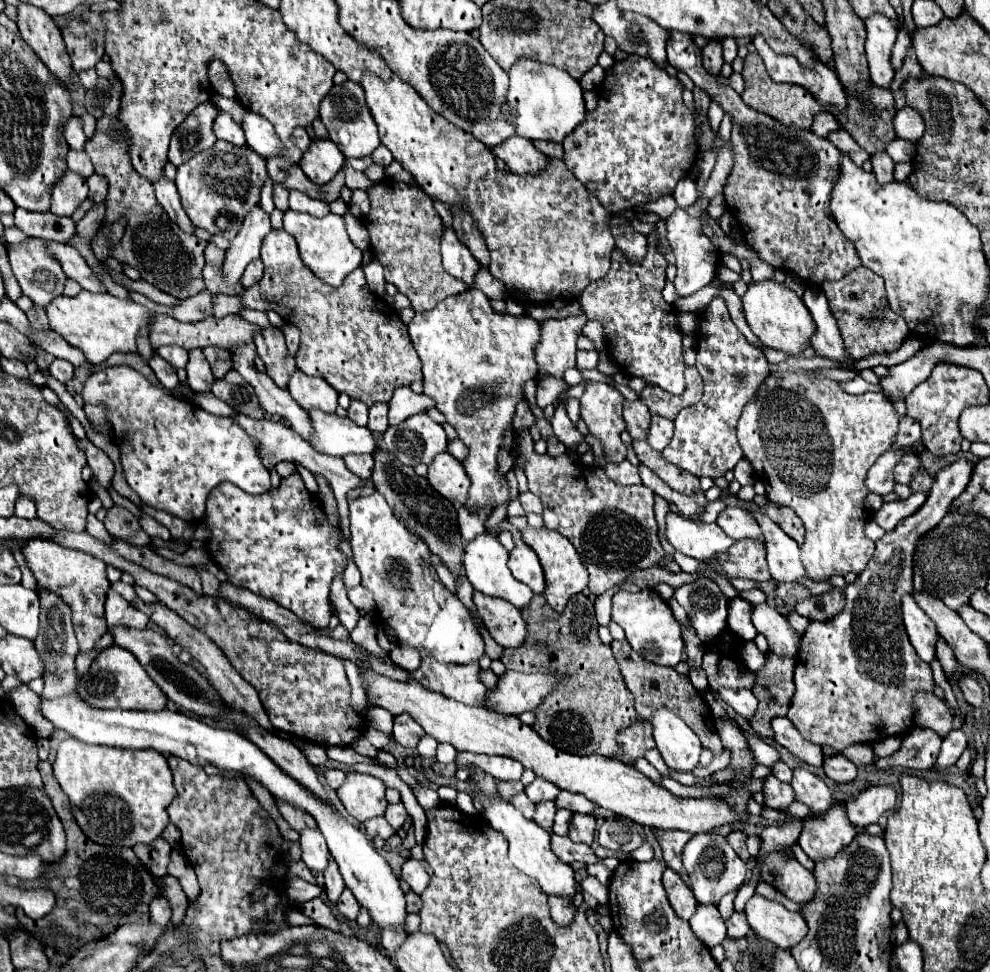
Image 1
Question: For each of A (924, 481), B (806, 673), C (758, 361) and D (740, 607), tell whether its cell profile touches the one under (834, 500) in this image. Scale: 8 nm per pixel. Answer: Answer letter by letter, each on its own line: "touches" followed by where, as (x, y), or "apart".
A: apart
B: touches (870, 559)
C: touches (741, 414)
D: apart

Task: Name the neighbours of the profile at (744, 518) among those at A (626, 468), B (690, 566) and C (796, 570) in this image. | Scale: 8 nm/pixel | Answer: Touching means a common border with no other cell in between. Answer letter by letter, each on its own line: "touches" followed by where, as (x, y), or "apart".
A: apart
B: apart
C: touches (758, 524)

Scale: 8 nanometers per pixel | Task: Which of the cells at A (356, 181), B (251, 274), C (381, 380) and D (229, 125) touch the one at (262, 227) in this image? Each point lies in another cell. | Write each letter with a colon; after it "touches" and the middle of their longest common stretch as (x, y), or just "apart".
A: apart
B: touches (244, 270)
C: touches (261, 243)
D: apart

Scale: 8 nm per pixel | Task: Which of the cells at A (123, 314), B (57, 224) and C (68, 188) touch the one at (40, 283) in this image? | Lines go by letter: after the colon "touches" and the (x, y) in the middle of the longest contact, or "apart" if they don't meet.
A: touches (53, 300)
B: touches (37, 237)
C: apart

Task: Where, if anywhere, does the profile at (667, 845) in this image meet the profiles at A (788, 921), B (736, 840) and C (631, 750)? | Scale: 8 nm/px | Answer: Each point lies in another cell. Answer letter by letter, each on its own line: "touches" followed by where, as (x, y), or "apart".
A: apart
B: apart
C: apart

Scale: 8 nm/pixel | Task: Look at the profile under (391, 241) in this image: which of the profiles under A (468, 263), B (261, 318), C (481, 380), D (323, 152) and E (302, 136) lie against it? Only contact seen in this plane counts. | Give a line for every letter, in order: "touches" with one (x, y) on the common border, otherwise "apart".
A: touches (443, 264)
B: apart
C: touches (441, 301)
D: apart
E: apart

